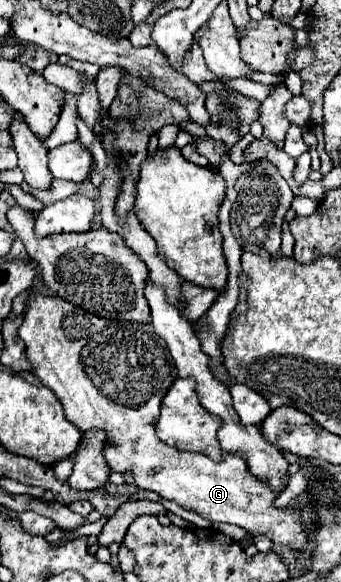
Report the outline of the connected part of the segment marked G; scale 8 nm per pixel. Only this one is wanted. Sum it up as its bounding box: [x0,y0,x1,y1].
[20,294,304,550]

